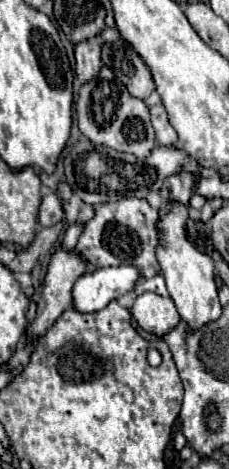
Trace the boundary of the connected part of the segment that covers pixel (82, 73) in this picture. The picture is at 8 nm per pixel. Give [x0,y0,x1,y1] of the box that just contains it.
[76,39,100,83]

